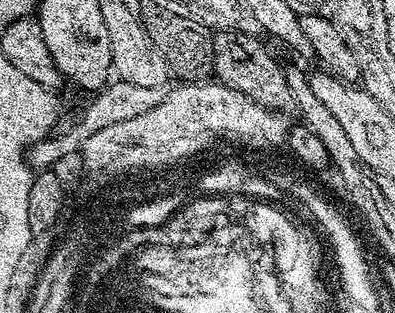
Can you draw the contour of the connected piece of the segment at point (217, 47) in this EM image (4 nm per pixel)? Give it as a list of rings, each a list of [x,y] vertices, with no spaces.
[[[217,30],[213,34],[214,77],[223,86],[233,88],[249,100],[261,104],[270,110],[287,112],[291,106],[291,82],[279,62],[259,43],[254,34],[240,30]]]

